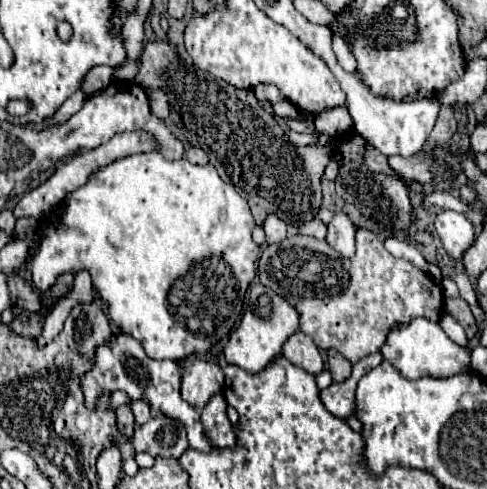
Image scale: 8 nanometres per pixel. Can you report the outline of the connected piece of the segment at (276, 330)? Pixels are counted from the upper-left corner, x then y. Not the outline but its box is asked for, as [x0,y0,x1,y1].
[224,282,298,372]

